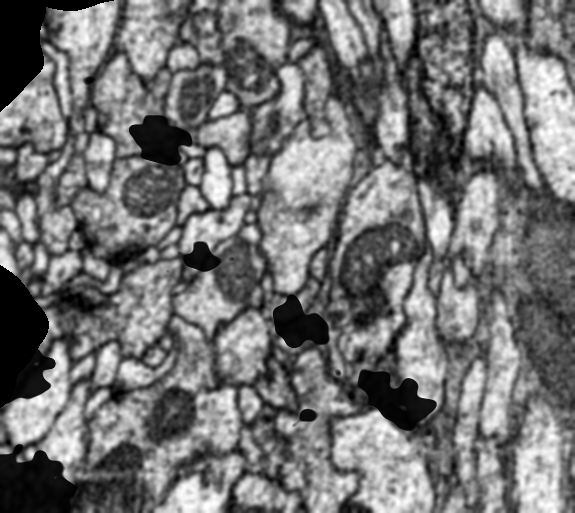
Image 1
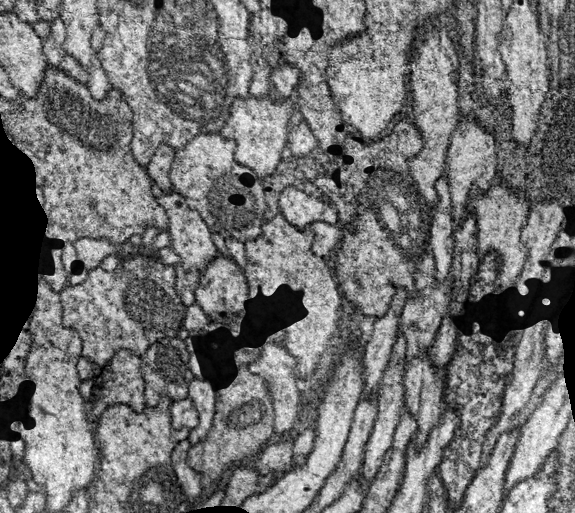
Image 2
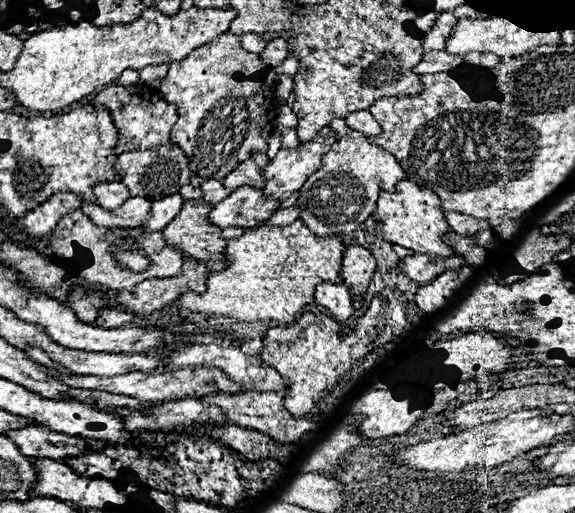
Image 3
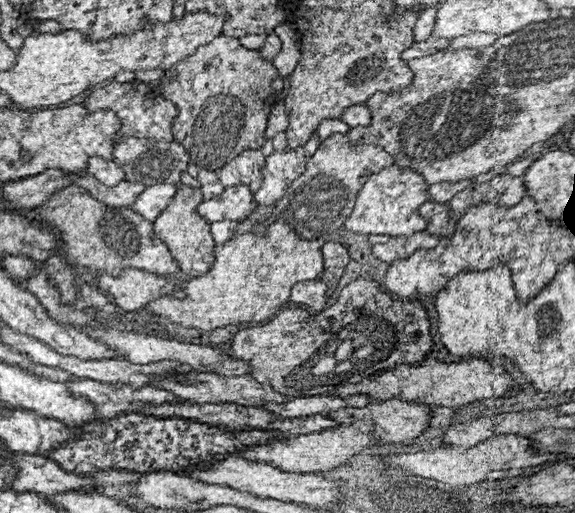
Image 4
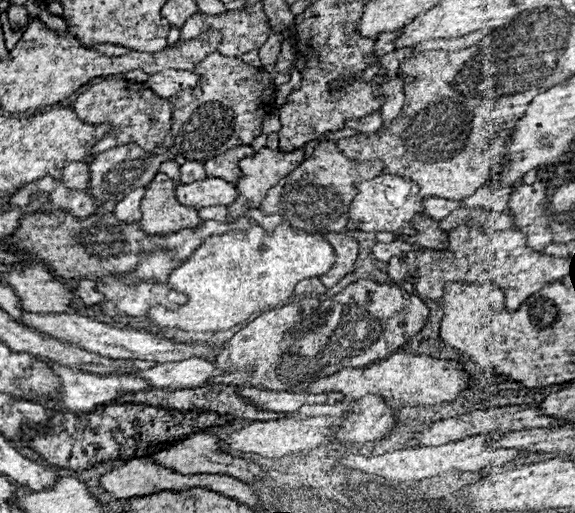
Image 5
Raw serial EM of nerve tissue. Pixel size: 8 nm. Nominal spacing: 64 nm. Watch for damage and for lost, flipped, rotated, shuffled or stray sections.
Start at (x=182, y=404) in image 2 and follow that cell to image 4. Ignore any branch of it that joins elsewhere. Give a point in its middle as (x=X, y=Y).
(x=108, y=172)

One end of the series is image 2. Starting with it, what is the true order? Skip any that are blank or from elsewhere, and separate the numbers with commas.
2, 3, 4, 5, 1

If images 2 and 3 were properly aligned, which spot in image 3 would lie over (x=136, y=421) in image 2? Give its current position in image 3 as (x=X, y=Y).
(x=101, y=146)

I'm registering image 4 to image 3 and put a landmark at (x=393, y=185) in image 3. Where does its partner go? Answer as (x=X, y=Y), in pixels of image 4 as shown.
(x=379, y=175)

